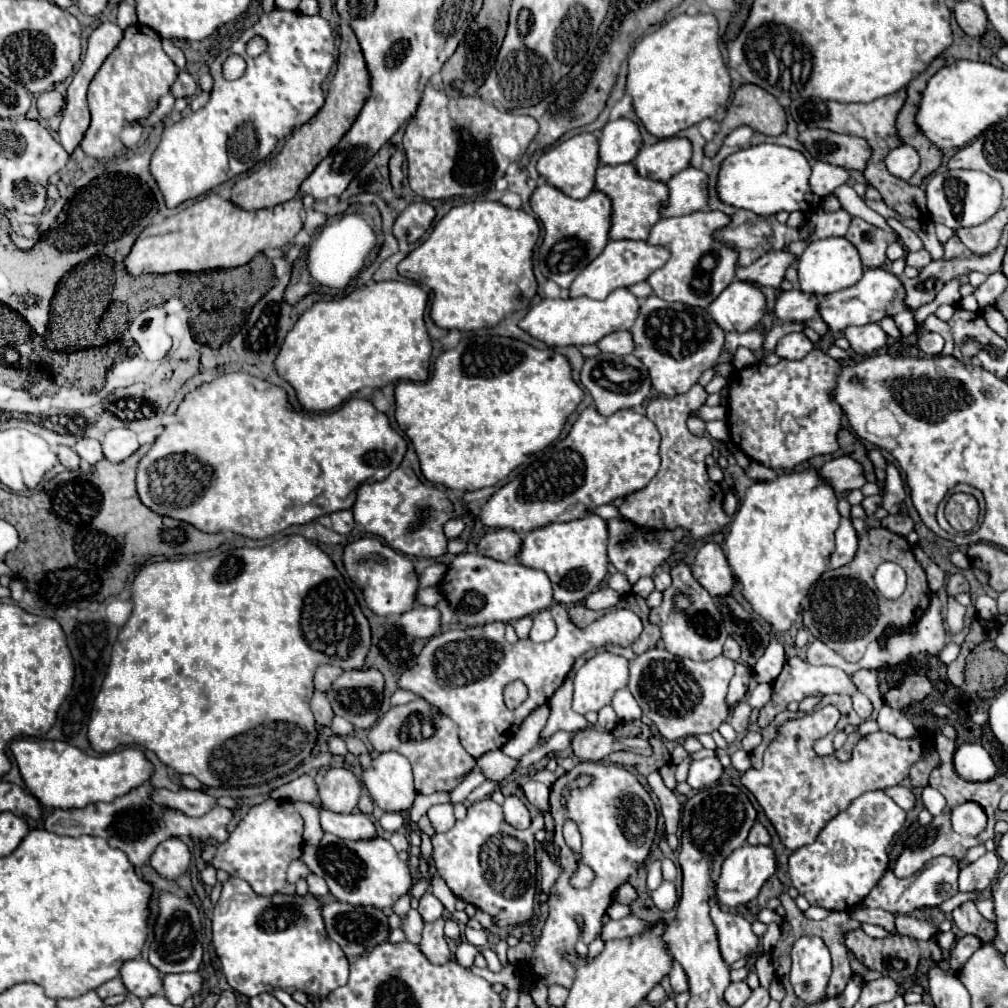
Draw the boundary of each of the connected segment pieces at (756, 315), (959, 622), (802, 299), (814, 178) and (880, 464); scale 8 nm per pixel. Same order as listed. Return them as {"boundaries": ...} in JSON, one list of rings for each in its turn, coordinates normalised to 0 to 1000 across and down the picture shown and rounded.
{"boundaries":[[[[727,278],[701,308],[719,329],[741,329],[757,315],[759,304],[759,292],[751,282]]],[[[946,592],[939,593],[938,615],[944,628],[952,627],[956,622],[958,603],[951,599]]],[[[795,288],[777,290],[769,302],[769,315],[773,319],[801,319],[813,313],[813,294]]],[[[811,159],[807,165],[807,173],[803,177],[803,183],[811,194],[818,196],[818,194],[826,192],[826,188],[830,185],[838,183],[840,179],[842,179],[842,171],[838,167]]],[[[870,444],[870,446],[864,446],[862,448],[862,454],[864,454],[864,458],[866,458],[866,462],[868,462],[868,470],[870,470],[870,476],[872,476],[872,482],[878,478],[878,464],[880,464],[880,454],[878,454],[878,450]]]]}

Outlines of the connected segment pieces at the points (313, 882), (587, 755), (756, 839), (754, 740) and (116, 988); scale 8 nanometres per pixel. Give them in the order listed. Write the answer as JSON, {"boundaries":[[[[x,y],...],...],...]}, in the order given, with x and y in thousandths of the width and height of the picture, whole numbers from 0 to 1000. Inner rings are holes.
{"boundaries":[[[[307,867],[307,869],[305,869],[305,877],[307,877],[307,885],[309,885],[311,889],[314,889],[314,891],[318,891],[318,893],[324,893],[324,891],[326,891],[326,881],[324,881],[324,877],[322,877],[320,871],[316,871],[316,869],[313,869],[313,867]]],[[[588,722],[572,726],[568,730],[566,740],[574,754],[586,754],[586,756],[594,756],[612,744],[626,744],[622,734],[616,734],[614,738],[614,734],[610,734],[606,726],[594,726]]],[[[749,815],[749,819],[747,819],[747,821],[745,821],[745,825],[743,825],[741,835],[743,835],[743,837],[763,837],[763,835],[765,835],[763,823],[761,823],[757,817]]],[[[743,725],[736,733],[735,738],[739,745],[745,746],[756,736],[756,729],[751,725]]],[[[112,970],[112,972],[104,974],[102,978],[98,978],[94,984],[100,990],[106,990],[106,988],[114,988],[114,986],[126,986],[126,980],[124,980],[124,976],[122,976],[120,970]]]]}

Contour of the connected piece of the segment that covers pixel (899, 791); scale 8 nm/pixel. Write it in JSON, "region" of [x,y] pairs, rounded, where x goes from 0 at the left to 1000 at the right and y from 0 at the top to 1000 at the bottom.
{"region":[[[884,780],[884,782],[880,782],[878,784],[898,806],[902,806],[904,802],[908,802],[908,798],[910,798],[910,792],[908,792],[908,788],[904,786],[904,782],[898,782],[898,780]]]}

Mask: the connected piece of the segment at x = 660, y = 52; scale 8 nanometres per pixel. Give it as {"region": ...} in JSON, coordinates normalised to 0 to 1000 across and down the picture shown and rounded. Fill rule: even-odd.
{"region":[[[674,14],[640,36],[624,58],[622,93],[628,97],[628,105],[638,125],[652,137],[666,137],[676,129],[682,129],[695,119],[707,115],[713,105],[719,105],[725,95],[725,75],[713,50],[713,24],[707,14]]]}

